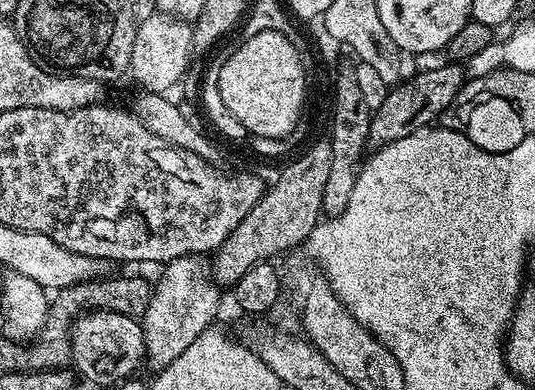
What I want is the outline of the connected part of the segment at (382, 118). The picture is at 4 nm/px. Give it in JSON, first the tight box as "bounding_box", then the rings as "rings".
{"bounding_box":[369,61,466,145],"rings":[[[449,61],[446,67],[433,67],[410,74],[410,79],[390,86],[386,99],[372,112],[369,120],[369,140],[373,145],[399,141],[399,137],[407,137],[411,133],[428,128],[432,121],[440,120],[443,109],[451,105],[453,98],[461,91],[461,84],[466,82],[458,64]]]}

